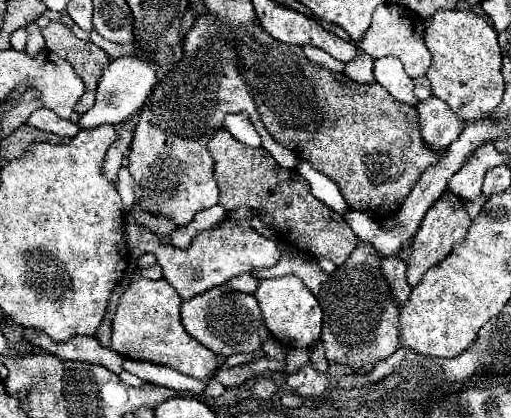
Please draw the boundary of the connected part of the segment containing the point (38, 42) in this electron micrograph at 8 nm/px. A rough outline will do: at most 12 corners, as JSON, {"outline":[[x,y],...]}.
{"outline":[[27,25],[25,53],[37,55],[45,47],[39,25]]}

